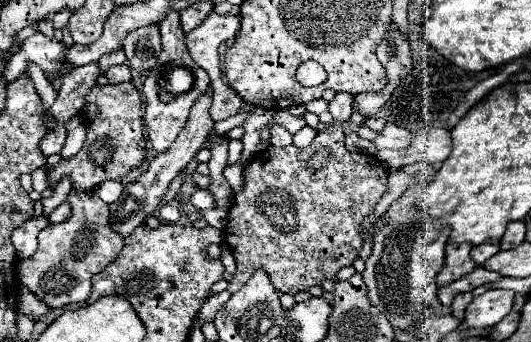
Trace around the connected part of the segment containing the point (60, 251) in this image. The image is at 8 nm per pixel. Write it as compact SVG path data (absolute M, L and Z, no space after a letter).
M71 191L67 203L73 213L65 223L47 225L39 233L37 251L21 261L21 283L37 295L47 307L65 307L69 303L87 301L91 293L91 277L101 273L121 251L123 235L111 229L109 205L105 205L95 191Z

